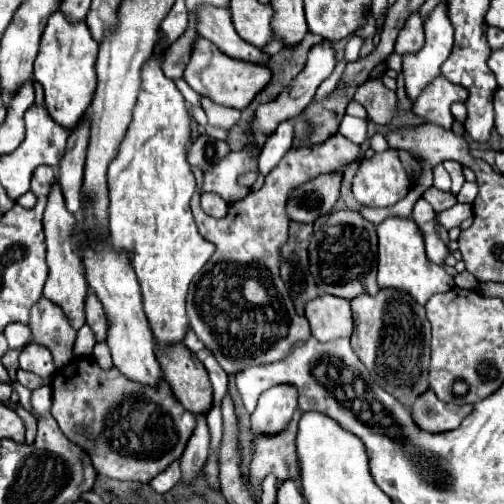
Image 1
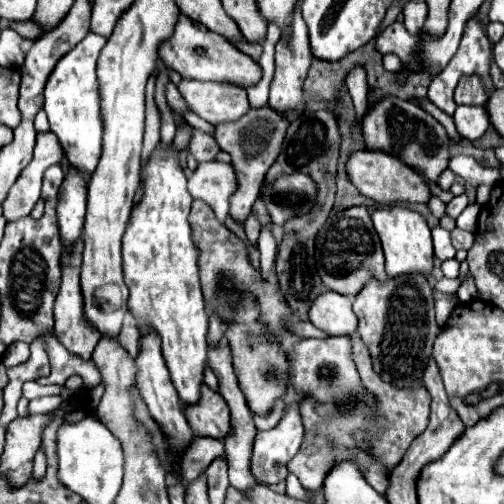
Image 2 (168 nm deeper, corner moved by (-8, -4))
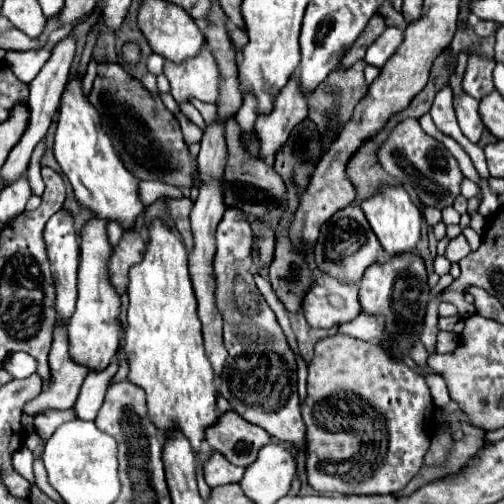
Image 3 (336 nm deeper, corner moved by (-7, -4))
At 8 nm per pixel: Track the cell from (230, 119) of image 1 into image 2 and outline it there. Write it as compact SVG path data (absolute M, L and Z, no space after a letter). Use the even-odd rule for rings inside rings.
M182 78L178 90L186 100L188 108L210 124L238 120L250 110L246 90L234 84L198 82Z

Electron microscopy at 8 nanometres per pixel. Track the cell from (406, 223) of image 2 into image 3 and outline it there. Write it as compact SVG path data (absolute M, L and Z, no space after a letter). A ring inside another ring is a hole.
M387 186L381 192L377 192L373 198L365 200L361 204L373 232L377 234L383 250L387 252L389 258L413 252L417 242L421 240L421 212L419 208L411 202L409 194L403 190L403 186Z

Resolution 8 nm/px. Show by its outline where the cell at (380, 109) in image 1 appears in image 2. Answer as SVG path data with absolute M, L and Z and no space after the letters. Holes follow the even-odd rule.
M384 98L364 116L362 130L366 150L398 156L402 164L408 164L412 170L422 172L426 182L438 184L438 176L448 168L450 140L446 136L446 130L414 102L406 102L400 98Z

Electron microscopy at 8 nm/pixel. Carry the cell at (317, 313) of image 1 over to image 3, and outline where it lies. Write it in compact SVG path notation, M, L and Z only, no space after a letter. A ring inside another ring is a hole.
M317 276L315 288L303 300L303 314L313 328L333 328L359 316L357 284L343 284L331 276Z

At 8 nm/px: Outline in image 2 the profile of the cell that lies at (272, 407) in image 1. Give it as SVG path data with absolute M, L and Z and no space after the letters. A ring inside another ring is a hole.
M292 404L280 424L256 434L252 450L252 474L258 484L278 484L288 476L288 462L302 444L302 420L298 404Z

